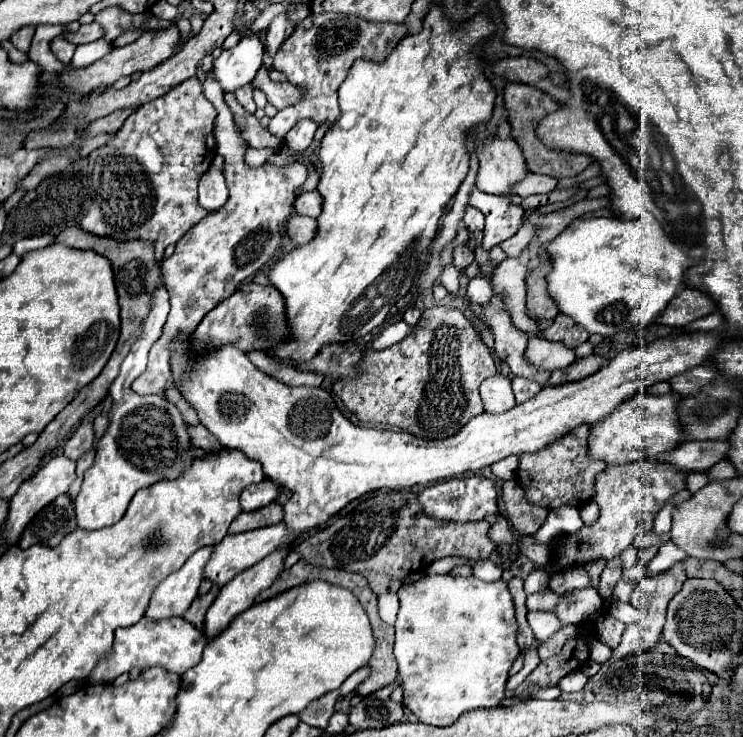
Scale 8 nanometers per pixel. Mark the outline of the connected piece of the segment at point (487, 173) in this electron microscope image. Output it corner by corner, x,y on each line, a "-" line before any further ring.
488,139
478,147
480,169
476,187
490,195
510,195
512,187
528,175
524,155
514,139

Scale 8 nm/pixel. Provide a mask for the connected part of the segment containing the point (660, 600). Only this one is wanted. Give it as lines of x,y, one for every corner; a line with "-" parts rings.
678,561
674,563
668,571
662,571
658,575
652,575
652,577
644,577
636,587
634,587
634,593
632,593
632,601
634,601
634,607
642,613
640,621
630,625
626,631
624,631
624,637
620,641
620,645
614,649
612,657
624,657
624,655
630,655
630,653
636,653
636,651
648,651
650,647
656,645
660,633
662,633
662,625
664,625
664,617
666,617
666,607
670,603
670,599
680,591
680,587
684,585
686,581
686,565
684,561

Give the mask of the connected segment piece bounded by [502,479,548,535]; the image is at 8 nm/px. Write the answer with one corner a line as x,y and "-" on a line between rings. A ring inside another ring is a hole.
516,479
502,485
502,501
506,507
506,517
520,535
534,535
534,531
542,527
548,515
548,509
528,501
524,489

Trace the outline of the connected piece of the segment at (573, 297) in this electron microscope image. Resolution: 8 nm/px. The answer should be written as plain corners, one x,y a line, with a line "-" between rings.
644,213
638,219
578,217
548,245
548,255
552,259
548,291
558,303
560,313
570,315
588,333
604,337
654,323
670,301
686,289
684,277
688,267
692,267
692,259
664,233
652,213

